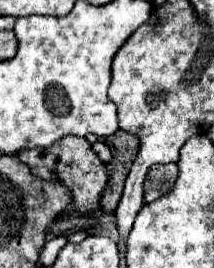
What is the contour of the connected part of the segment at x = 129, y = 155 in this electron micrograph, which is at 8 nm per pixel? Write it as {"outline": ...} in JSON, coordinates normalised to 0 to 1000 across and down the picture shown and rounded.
{"outline":[[[547,485],[537,500],[519,500],[491,522],[491,537],[509,545],[528,590],[519,590],[519,604],[500,604],[509,679],[481,709],[472,769],[491,791],[528,791],[547,776],[565,724],[575,724],[575,694],[584,694],[584,664],[603,649],[603,627],[640,582],[650,522],[584,485]]]}

